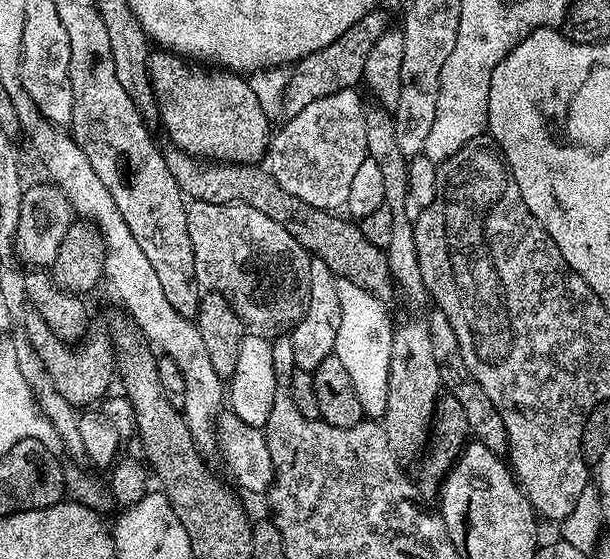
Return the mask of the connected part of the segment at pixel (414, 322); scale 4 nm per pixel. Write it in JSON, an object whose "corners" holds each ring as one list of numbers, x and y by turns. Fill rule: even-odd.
{"corners":[[378,104,368,105,364,112,367,125,367,157,379,162,382,183,385,184,385,204,393,212,393,237,387,245,387,259,391,269,391,281,403,296,411,315,394,323,391,332,391,359,389,360,389,392,387,410,381,423,388,434,389,444,400,459,411,458,426,447,431,432,431,420,435,417,435,404,441,397,441,383,437,372,437,360,433,360,433,344,429,340,427,318,417,315,429,306,429,295,421,280,421,264,417,260,415,227,405,216,405,200,408,198,409,160,401,154,396,141,394,120,388,111],[427,306,427,307,426,307]]}

